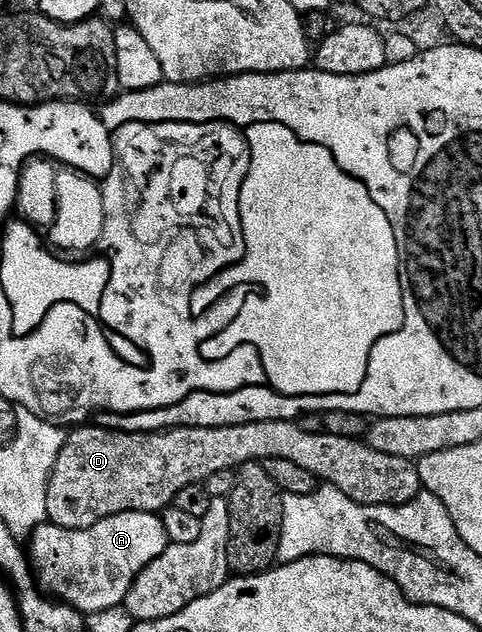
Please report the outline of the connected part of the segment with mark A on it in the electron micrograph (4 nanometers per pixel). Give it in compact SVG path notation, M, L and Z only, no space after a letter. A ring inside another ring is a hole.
M122 512L81 530L43 523L29 537L29 559L38 587L46 595L90 614L120 607L134 580L168 545L162 515Z

